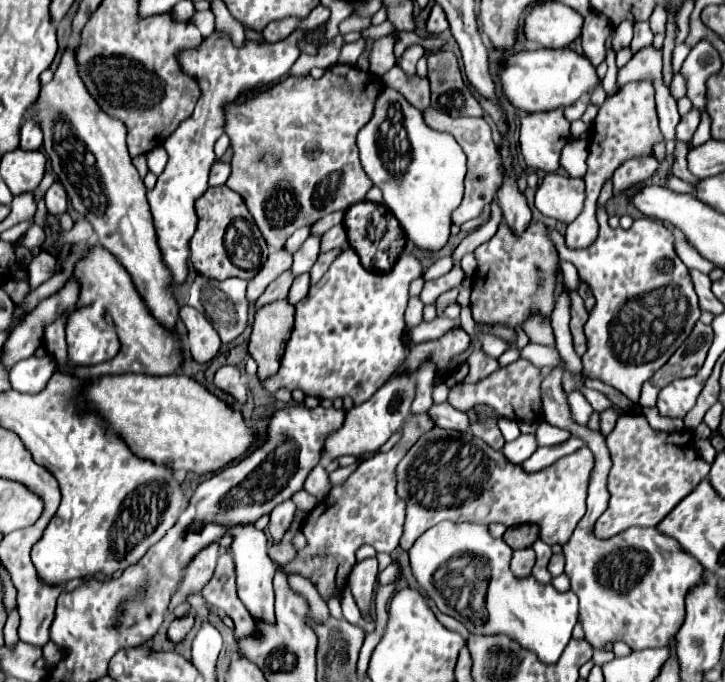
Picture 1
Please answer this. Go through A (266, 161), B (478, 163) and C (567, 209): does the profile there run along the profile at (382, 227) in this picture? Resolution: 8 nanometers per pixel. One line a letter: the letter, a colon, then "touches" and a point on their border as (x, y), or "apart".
A: touches (354, 203)
B: apart
C: apart

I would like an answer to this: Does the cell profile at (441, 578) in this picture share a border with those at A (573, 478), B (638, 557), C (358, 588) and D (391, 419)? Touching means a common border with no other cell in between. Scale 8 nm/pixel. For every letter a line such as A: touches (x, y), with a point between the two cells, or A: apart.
A: touches (451, 521)
B: touches (578, 603)
C: apart
D: apart

